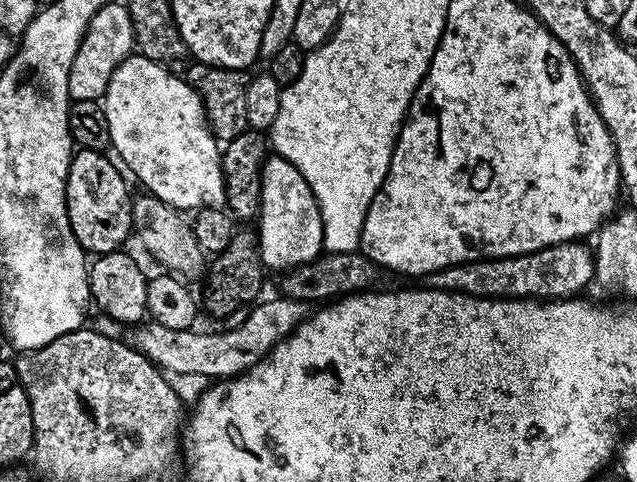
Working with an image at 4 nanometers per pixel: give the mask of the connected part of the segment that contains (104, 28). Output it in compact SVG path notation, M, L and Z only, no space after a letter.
M110 2L99 8L94 18L90 18L86 34L78 46L78 54L74 54L74 66L70 66L68 83L69 97L72 100L100 100L116 67L126 57L133 55L135 43L127 3Z

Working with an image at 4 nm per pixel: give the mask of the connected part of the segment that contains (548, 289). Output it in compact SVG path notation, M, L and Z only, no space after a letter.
M587 243L555 244L521 256L498 256L482 260L467 260L441 272L430 272L427 287L443 292L463 292L477 298L511 298L513 300L567 300L577 297L584 287L593 283L596 275L596 258Z

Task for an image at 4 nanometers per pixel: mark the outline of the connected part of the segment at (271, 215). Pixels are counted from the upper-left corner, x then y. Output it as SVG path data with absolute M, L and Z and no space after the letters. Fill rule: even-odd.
M275 154L269 155L262 166L262 190L260 191L260 214L254 224L260 245L260 263L265 269L280 268L291 270L300 264L309 264L311 260L324 252L322 238L322 214L318 210L318 202L302 174L298 174L298 166L294 166L286 158Z

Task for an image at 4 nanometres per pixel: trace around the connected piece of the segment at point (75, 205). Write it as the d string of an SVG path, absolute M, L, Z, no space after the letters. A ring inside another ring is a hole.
M80 148L73 155L68 167L64 197L68 199L70 226L74 230L74 238L78 238L78 242L88 254L117 251L123 245L120 243L134 232L133 197L128 196L128 184L124 181L125 173L119 167L116 169L106 157L104 152Z

